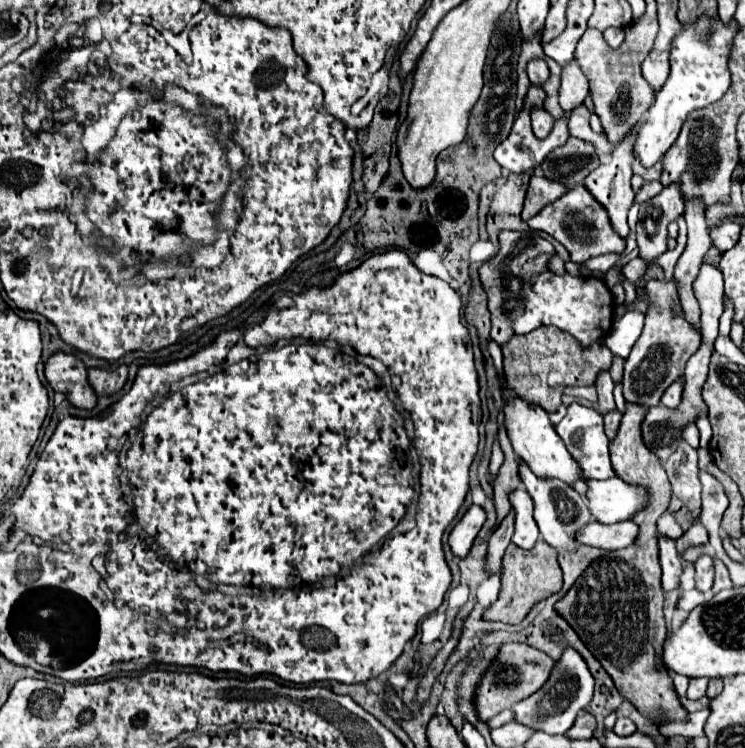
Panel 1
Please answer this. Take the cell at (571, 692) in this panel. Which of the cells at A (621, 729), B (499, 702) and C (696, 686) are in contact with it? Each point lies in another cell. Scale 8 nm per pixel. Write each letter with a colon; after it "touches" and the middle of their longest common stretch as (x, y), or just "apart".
A: apart
B: touches (538, 689)
C: apart

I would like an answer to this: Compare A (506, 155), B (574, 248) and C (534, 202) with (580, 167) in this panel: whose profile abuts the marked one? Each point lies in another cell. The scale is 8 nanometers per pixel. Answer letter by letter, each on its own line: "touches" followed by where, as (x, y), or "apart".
A: touches (552, 151)
B: touches (575, 185)
C: touches (555, 181)

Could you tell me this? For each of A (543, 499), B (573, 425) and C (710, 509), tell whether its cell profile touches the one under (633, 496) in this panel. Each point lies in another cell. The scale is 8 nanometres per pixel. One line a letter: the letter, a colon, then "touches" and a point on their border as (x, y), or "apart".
A: touches (587, 508)
B: touches (600, 479)
C: apart

